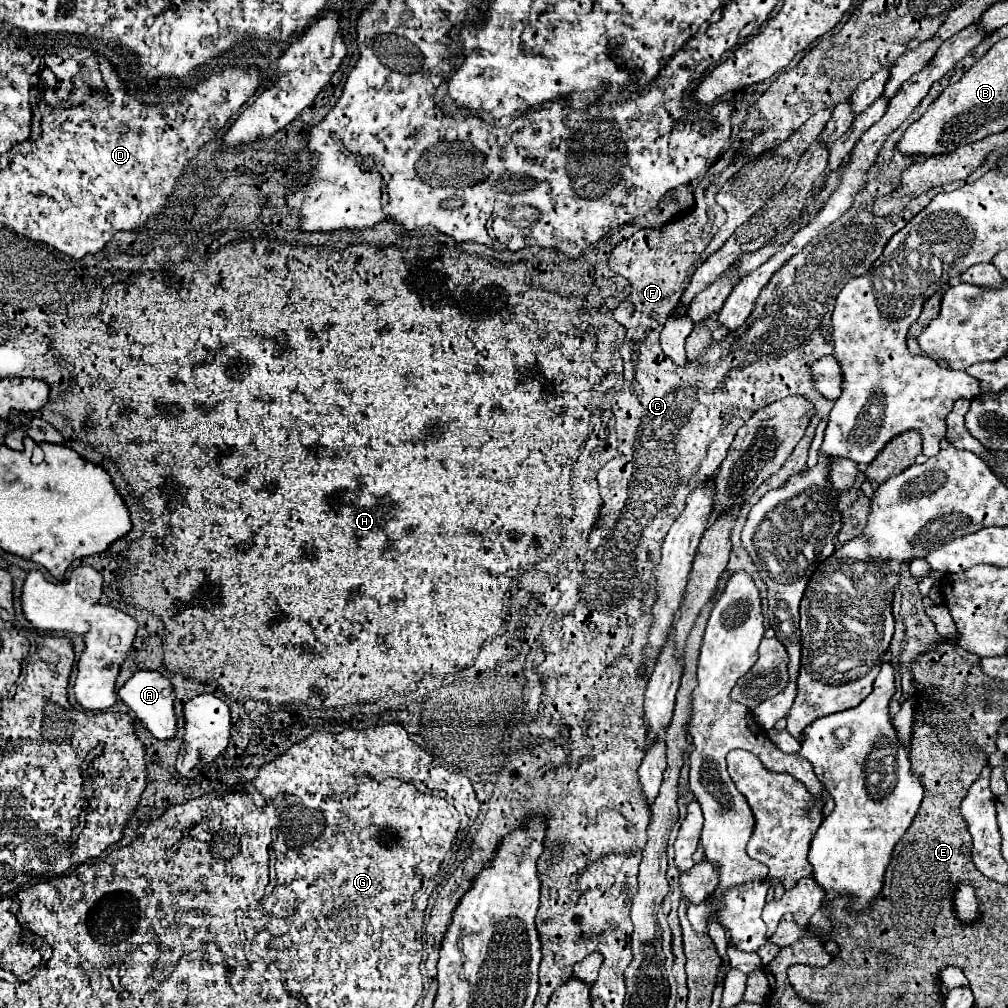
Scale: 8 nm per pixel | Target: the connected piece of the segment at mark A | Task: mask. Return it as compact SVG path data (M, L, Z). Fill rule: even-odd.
M136 671L120 689L118 697L134 711L136 719L142 723L146 731L150 731L156 739L170 739L176 733L176 717L174 717L174 691L172 685L158 671Z

